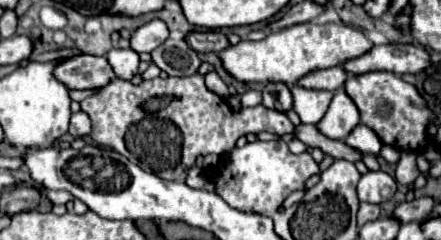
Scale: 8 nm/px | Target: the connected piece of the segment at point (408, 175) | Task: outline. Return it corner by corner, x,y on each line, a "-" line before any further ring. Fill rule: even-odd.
404,150
402,156
400,156
400,162
398,162
398,168
396,168
396,180
400,184
408,186
418,178
418,174
420,174
420,170
418,170
418,166
414,162
412,150

